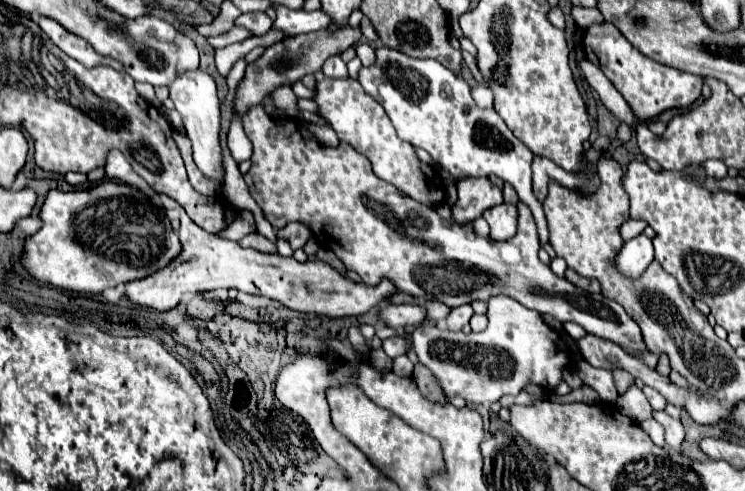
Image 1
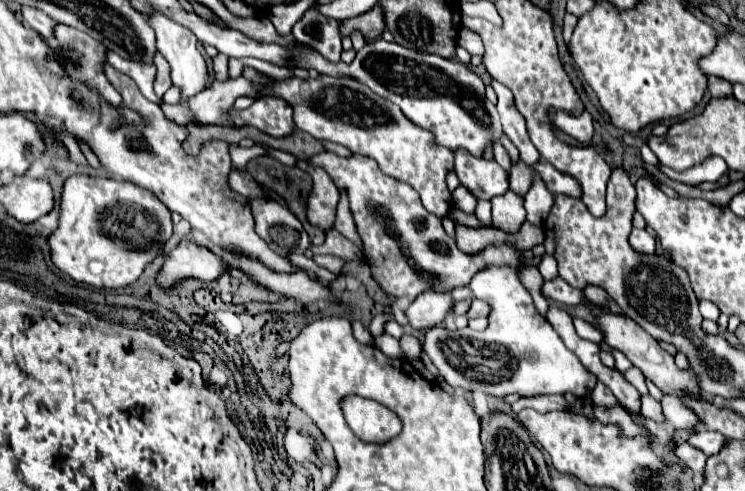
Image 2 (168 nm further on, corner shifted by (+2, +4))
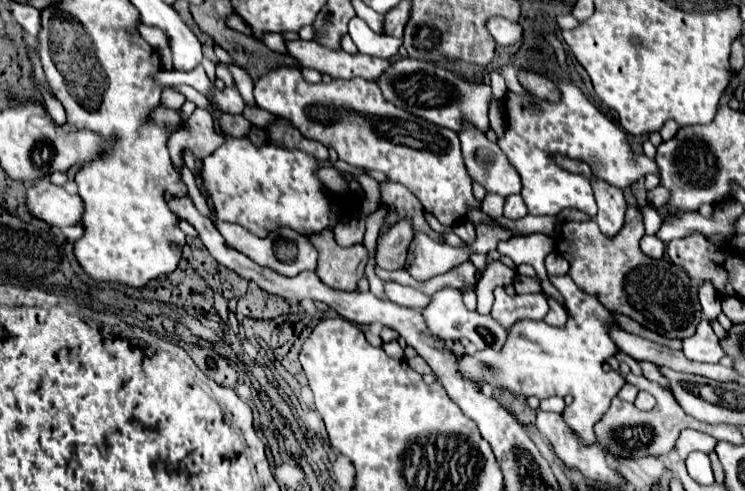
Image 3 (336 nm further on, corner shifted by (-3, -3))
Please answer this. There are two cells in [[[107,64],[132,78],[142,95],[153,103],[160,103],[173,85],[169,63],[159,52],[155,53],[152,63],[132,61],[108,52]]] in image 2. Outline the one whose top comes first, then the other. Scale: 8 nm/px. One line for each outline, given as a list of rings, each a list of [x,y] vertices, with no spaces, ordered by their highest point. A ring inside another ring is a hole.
[[[114,52],[107,53],[107,64],[109,64],[114,69],[117,69],[118,72],[128,75],[136,82],[138,88],[148,101],[153,103],[160,103],[161,99],[156,95],[153,84],[157,74],[156,64],[144,63],[138,61],[132,61],[120,57]]]
[[[159,52],[155,53],[153,62],[156,64],[157,68],[153,88],[156,95],[162,100],[164,93],[166,93],[166,91],[168,91],[173,85],[171,68],[169,68],[168,61],[165,61],[165,58]]]

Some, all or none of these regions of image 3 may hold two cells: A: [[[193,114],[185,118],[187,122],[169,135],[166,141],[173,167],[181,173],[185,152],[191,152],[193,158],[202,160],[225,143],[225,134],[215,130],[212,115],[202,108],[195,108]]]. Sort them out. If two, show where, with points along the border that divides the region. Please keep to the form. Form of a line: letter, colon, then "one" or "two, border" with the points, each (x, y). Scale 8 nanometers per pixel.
A: one

